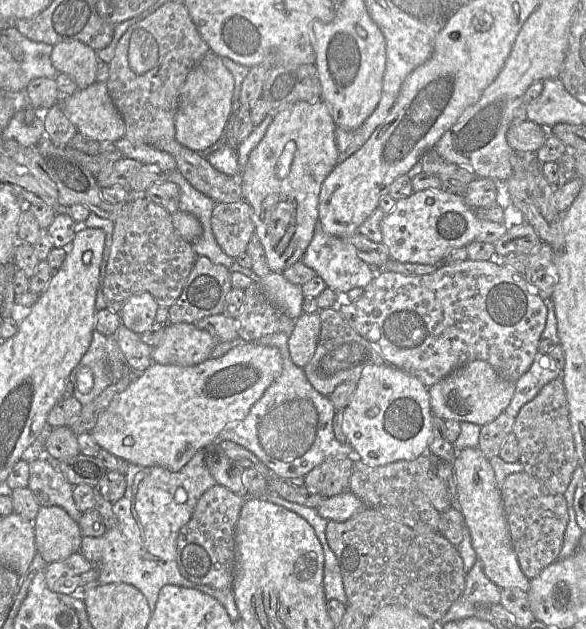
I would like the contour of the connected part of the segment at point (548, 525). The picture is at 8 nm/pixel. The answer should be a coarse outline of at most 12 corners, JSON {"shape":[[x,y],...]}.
{"shape":[[524,471],[501,497],[520,568],[559,559],[565,496]]}

